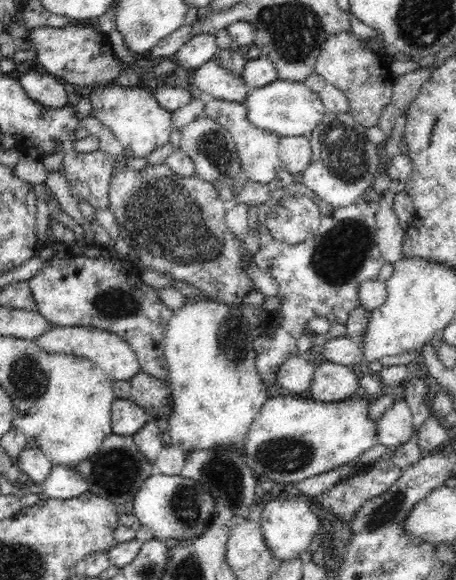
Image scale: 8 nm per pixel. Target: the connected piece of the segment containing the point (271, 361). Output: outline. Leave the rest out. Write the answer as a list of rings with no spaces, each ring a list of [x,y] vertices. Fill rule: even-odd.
[[[300,180],[277,190],[277,193],[282,192],[286,196],[305,195],[316,201],[321,224],[312,237],[290,245],[274,239],[265,224],[274,201],[258,206],[259,249],[252,260],[278,281],[280,309],[276,315],[282,320],[274,333],[262,334],[254,343],[258,374],[272,389],[277,389],[279,368],[290,357],[300,355],[296,341],[303,335],[308,321],[324,317],[330,324],[345,324],[352,311],[361,306],[358,298],[360,284],[376,279],[379,269],[386,263],[375,240],[376,211],[381,198],[381,190],[375,185],[368,187],[352,205],[343,208],[332,207],[318,200],[315,193]]]

